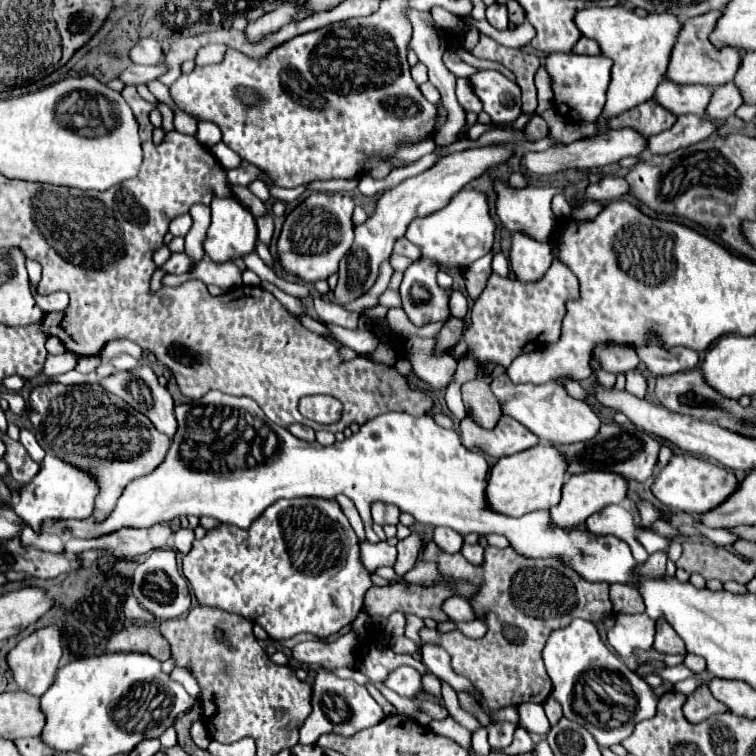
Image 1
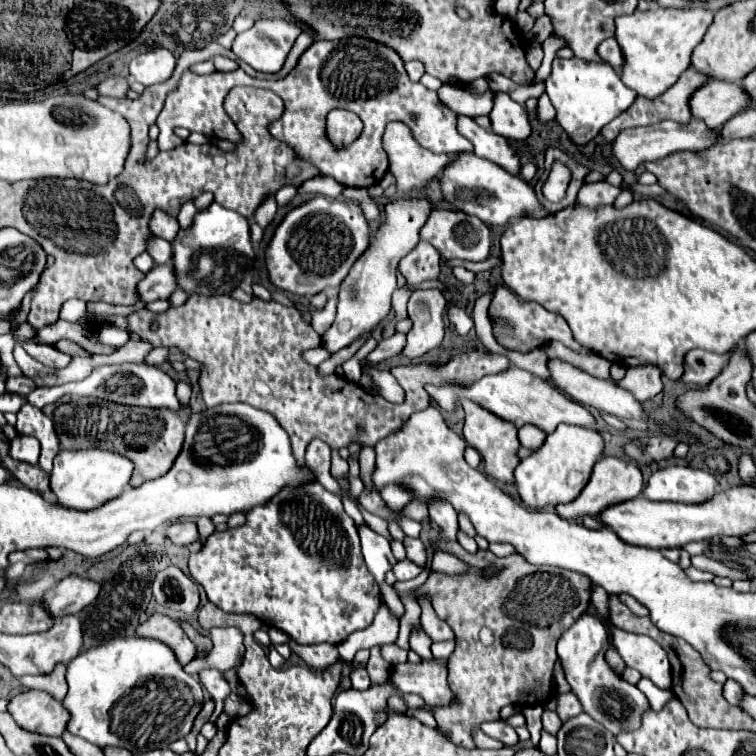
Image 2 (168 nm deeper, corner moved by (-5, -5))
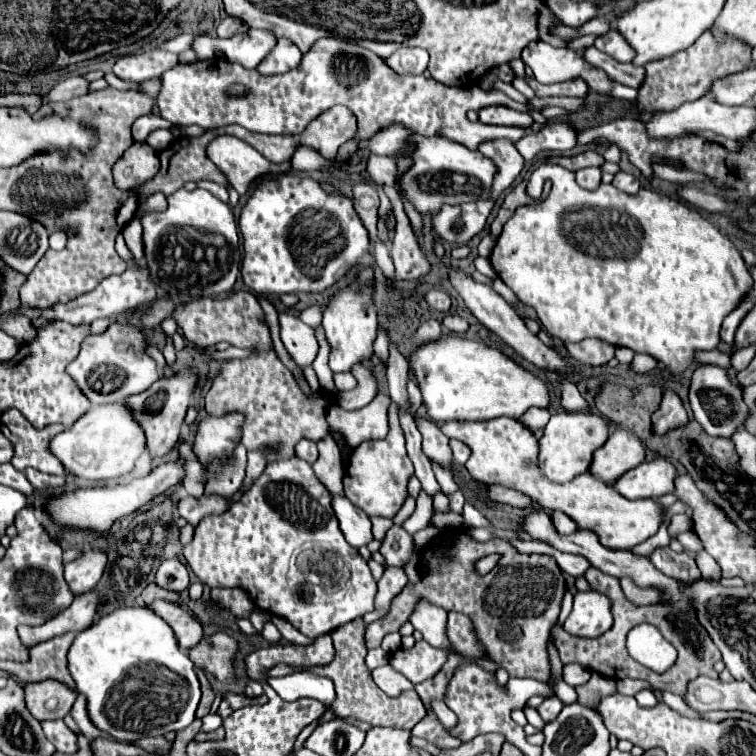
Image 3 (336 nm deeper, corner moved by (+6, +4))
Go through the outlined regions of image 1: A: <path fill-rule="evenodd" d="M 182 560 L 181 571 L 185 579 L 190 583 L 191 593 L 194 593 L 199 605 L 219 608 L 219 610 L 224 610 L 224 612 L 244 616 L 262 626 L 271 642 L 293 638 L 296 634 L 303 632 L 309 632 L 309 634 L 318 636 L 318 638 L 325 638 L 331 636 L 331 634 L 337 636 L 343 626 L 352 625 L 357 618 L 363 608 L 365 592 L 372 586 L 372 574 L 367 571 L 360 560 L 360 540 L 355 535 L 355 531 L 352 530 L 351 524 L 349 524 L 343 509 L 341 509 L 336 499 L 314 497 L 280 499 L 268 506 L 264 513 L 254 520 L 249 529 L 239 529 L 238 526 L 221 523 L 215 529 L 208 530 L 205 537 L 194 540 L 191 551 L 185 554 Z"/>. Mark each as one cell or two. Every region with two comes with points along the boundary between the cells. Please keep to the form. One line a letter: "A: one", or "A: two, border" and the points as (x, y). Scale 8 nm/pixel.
A: one

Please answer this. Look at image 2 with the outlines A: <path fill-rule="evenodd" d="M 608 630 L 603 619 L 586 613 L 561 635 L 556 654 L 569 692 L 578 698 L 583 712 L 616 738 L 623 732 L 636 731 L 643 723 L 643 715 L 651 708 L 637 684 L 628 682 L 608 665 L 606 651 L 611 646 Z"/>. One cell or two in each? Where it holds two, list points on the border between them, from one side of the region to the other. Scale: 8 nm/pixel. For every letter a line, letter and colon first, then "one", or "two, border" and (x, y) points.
A: one

